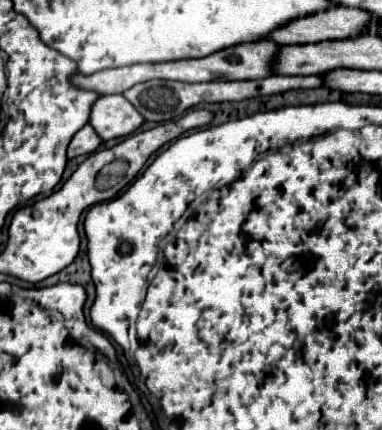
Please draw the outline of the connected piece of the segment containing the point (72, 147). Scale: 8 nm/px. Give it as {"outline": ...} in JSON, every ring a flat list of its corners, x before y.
{"outline":[[85,124,71,140,69,144,69,150,67,150,67,156,69,158,75,158,75,156,83,156,83,154,91,154,99,148,101,144,101,138,97,136,97,132,91,128,91,124]]}

